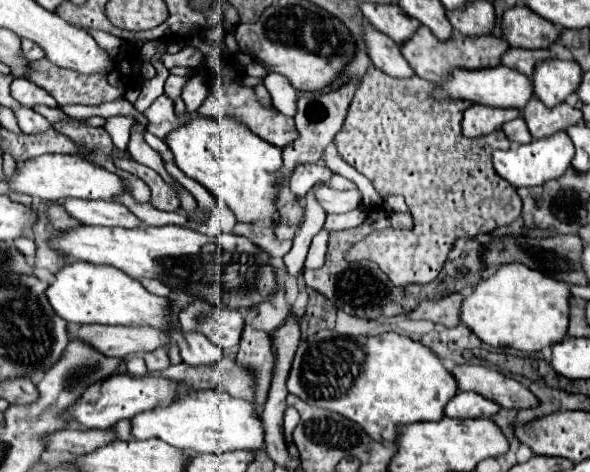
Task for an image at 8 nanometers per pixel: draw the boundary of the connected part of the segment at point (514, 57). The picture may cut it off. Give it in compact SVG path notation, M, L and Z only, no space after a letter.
M510 48L502 56L502 64L508 68L514 68L526 76L532 76L532 68L538 66L542 60L554 58L550 50L522 50L522 48Z

